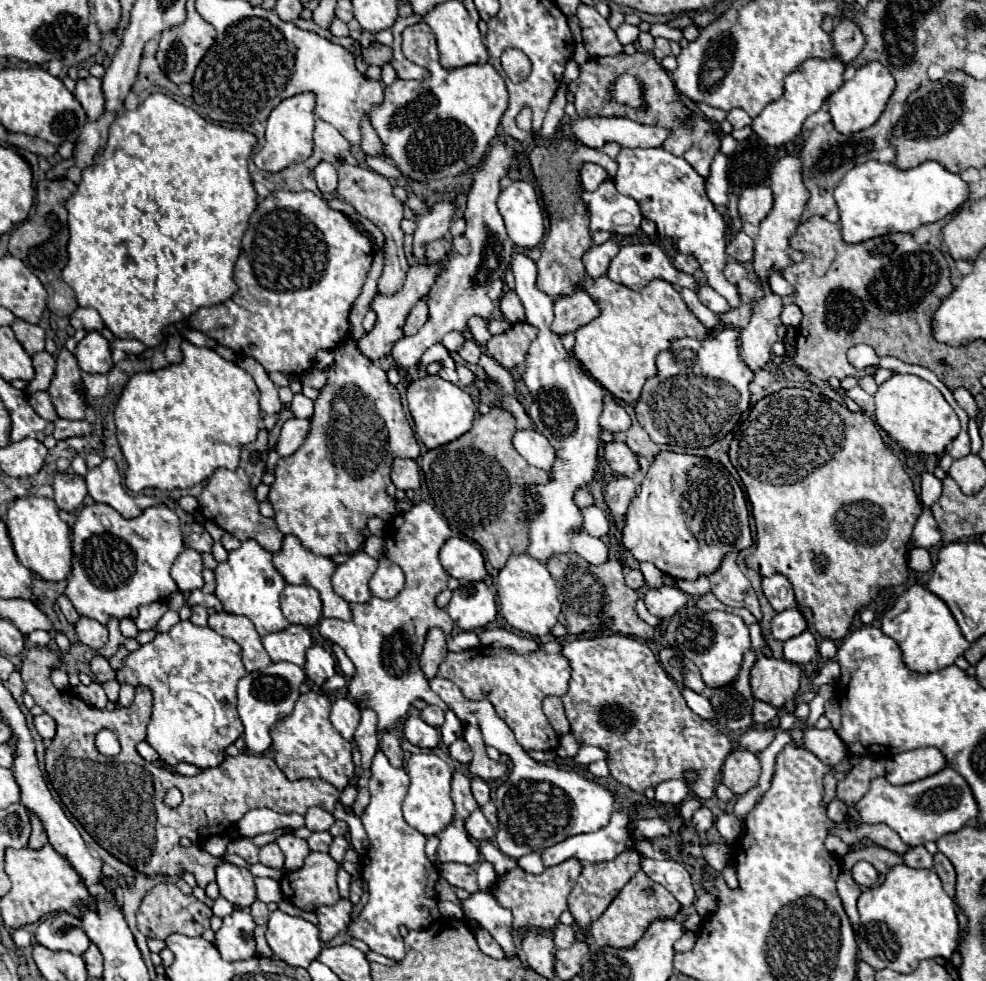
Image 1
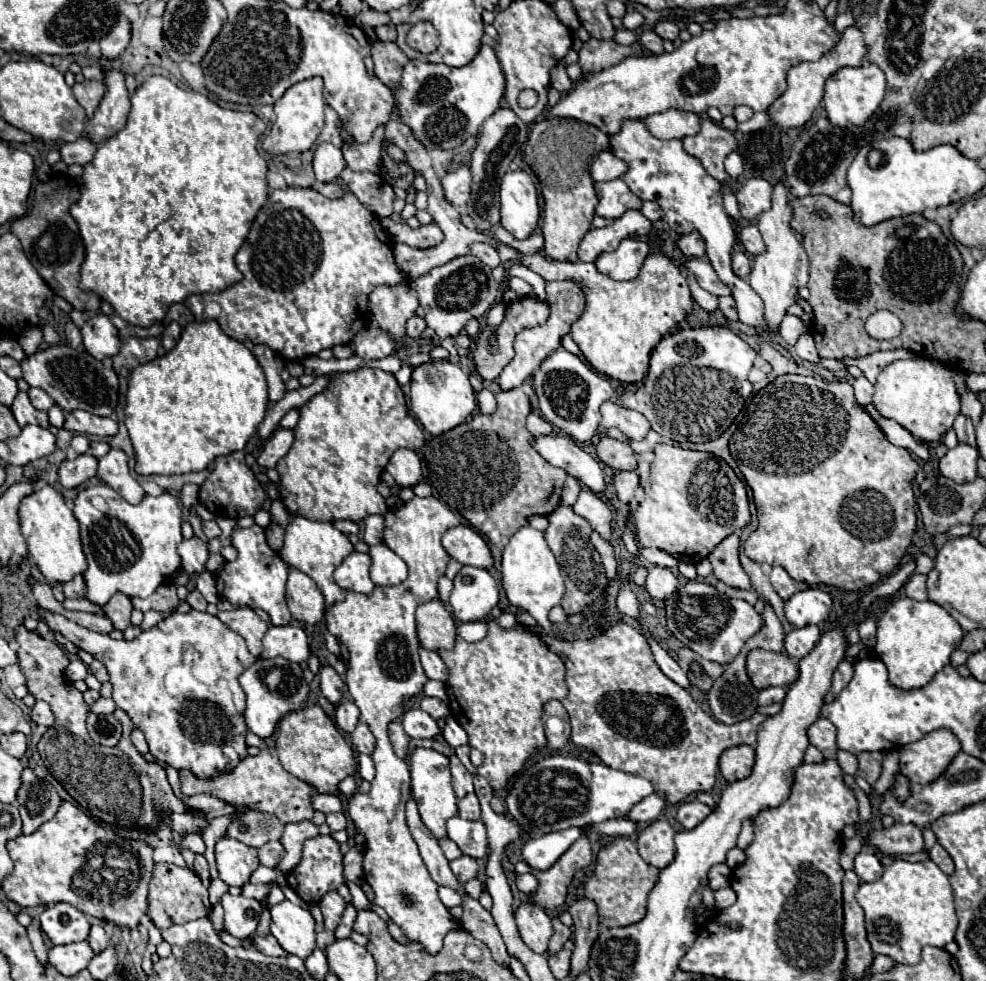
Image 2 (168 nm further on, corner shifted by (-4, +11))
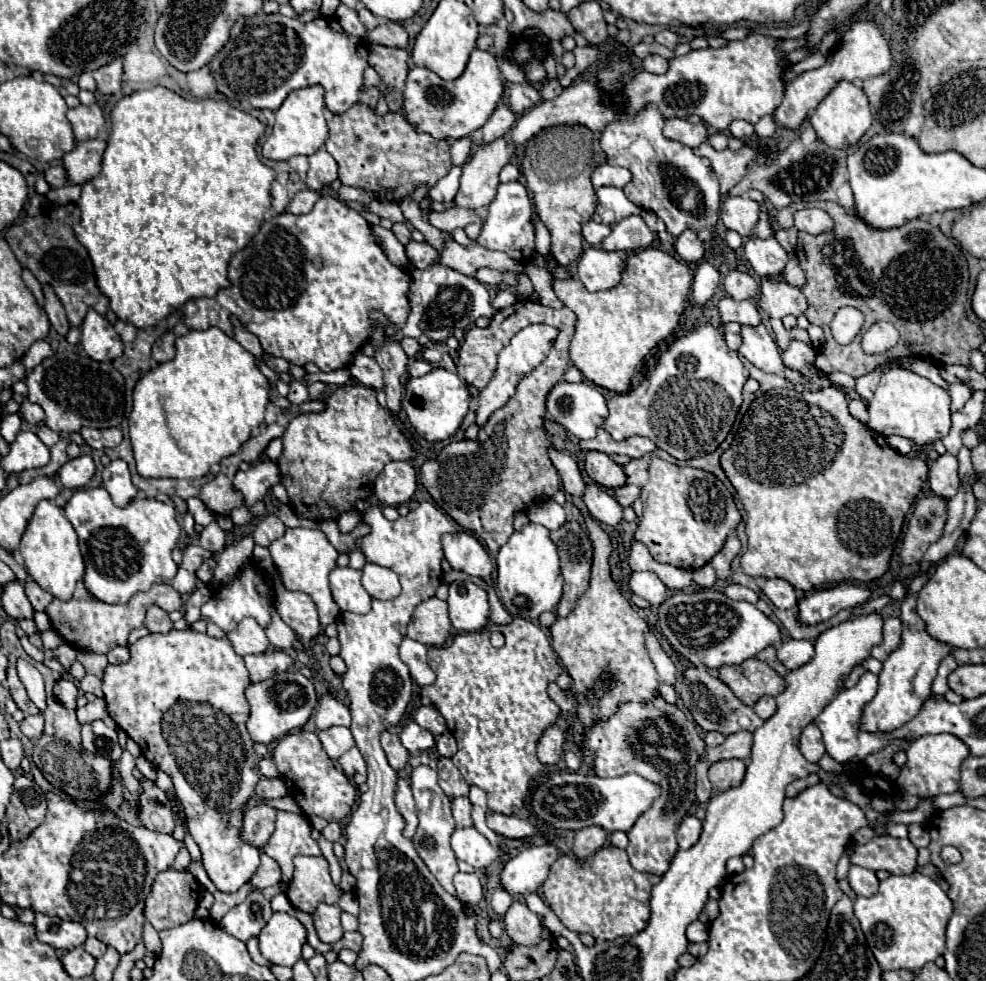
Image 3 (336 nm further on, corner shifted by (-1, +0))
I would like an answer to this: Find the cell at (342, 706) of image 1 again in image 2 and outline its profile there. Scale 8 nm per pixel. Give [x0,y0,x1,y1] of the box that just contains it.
[335,701,359,733]

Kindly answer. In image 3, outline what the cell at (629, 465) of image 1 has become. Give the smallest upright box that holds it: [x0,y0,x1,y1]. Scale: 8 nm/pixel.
[586,452,626,488]

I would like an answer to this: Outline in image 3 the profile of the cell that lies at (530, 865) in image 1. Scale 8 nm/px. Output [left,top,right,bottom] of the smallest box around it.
[490,888,514,916]

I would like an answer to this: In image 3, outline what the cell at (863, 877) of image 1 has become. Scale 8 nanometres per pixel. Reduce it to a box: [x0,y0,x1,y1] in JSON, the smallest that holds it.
[848,866,878,896]

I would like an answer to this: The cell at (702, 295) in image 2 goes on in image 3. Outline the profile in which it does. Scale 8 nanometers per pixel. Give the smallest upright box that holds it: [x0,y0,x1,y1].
[692,262,718,306]

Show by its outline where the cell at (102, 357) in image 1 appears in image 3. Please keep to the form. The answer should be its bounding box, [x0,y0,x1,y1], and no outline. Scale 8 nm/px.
[82,310,122,362]

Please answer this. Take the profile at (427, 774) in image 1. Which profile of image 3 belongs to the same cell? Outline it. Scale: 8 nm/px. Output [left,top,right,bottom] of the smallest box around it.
[410,766,458,894]

